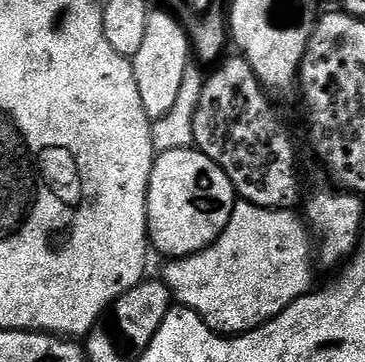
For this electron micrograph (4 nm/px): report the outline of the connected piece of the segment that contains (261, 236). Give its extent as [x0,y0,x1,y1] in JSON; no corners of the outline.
[163,202,315,335]

